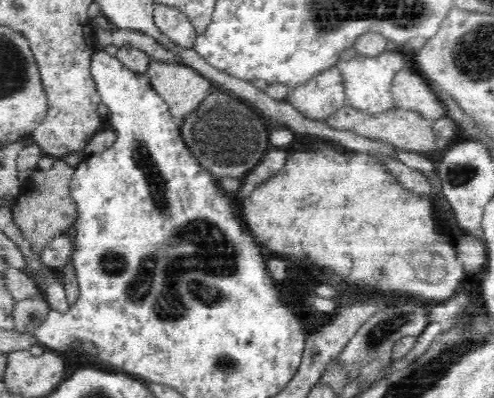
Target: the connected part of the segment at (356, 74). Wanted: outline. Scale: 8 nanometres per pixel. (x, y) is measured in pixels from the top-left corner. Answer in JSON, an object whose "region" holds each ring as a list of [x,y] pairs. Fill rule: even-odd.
{"region":[[[384,51],[376,56],[356,56],[348,60],[339,60],[337,69],[341,73],[341,79],[344,80],[344,93],[347,105],[355,106],[356,109],[366,110],[368,115],[378,115],[382,110],[396,108],[392,101],[392,95],[389,95],[392,87],[392,79],[397,71],[404,69],[406,59],[400,53]]]}

